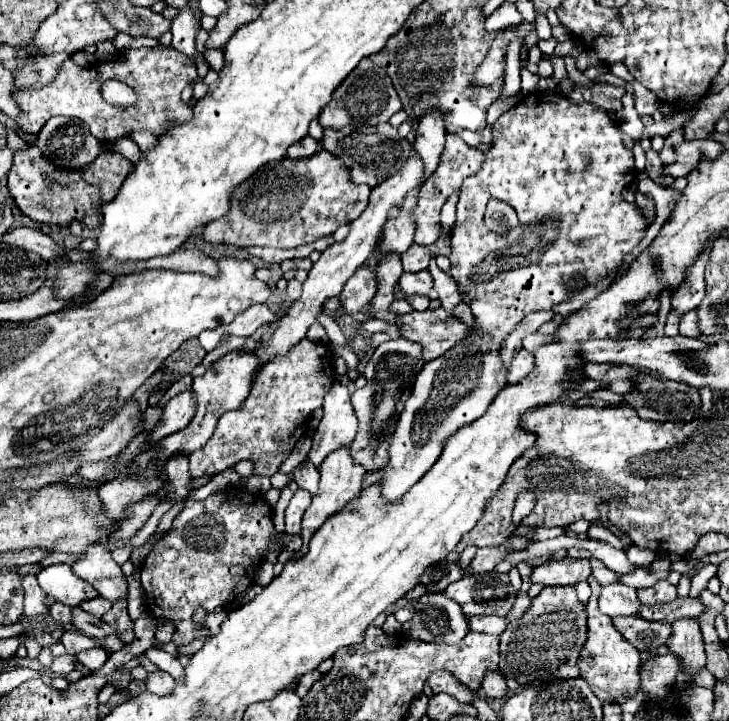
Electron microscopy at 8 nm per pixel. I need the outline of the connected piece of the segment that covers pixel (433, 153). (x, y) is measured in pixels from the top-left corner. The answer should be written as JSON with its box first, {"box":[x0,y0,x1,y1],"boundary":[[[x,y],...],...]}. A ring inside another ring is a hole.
{"box":[414,111,444,177],"boundary":[[[432,111],[426,113],[416,129],[416,141],[414,141],[414,151],[418,151],[418,157],[422,159],[422,163],[426,163],[426,177],[430,177],[438,163],[440,163],[440,155],[444,151],[444,119],[440,111]]]}

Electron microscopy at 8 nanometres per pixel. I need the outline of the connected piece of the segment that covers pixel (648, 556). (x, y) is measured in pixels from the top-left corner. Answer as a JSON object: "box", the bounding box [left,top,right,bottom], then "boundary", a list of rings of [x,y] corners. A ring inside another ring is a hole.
{"box":[626,545,656,567],"boundary":[[[632,545],[632,547],[626,551],[626,555],[628,555],[628,559],[630,559],[636,567],[650,567],[652,561],[654,561],[654,557],[656,557],[652,551],[640,549],[640,547],[636,547],[636,545]]]}

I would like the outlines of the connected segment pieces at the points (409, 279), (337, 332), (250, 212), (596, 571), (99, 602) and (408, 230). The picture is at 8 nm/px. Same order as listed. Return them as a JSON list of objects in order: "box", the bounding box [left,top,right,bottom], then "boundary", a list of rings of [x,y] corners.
[{"box":[398,271,432,295],"boundary":[[[420,271],[420,273],[402,273],[398,279],[398,287],[406,293],[406,295],[428,295],[428,291],[432,289],[432,275],[428,271]]]},{"box":[318,315,348,345],"boundary":[[[320,315],[320,317],[318,317],[318,323],[322,323],[322,325],[324,325],[324,329],[328,331],[330,341],[336,341],[338,345],[348,345],[346,335],[342,333],[340,325],[338,325],[334,319],[330,319],[330,317],[326,317],[326,315]]]},{"box":[202,151,370,247],"boundary":[[[318,151],[312,157],[304,159],[280,159],[274,163],[266,163],[266,167],[258,169],[238,191],[234,191],[230,199],[230,211],[222,219],[214,219],[214,223],[206,223],[202,231],[202,239],[206,243],[230,243],[240,247],[298,247],[292,243],[312,243],[326,235],[332,235],[340,225],[352,223],[366,209],[370,189],[364,185],[354,185],[348,177],[348,169],[342,167],[342,161],[328,151]]]},{"box":[590,557,617,586],"boundary":[[[594,557],[590,558],[592,574],[601,586],[614,583],[617,580],[617,574],[607,568],[601,561]]]},{"box":[78,597,112,617],"boundary":[[[98,597],[98,599],[90,599],[90,601],[86,601],[86,603],[80,603],[78,607],[82,607],[82,611],[88,611],[88,613],[92,613],[92,615],[96,615],[96,617],[102,617],[102,615],[112,607],[112,603],[110,603],[108,599]]]},{"box":[380,191,418,253],"boundary":[[[410,191],[410,195],[406,195],[406,203],[402,203],[402,207],[400,207],[400,215],[386,223],[380,251],[404,253],[412,245],[412,241],[414,241],[412,213],[414,213],[416,203],[418,203],[418,191]]]}]

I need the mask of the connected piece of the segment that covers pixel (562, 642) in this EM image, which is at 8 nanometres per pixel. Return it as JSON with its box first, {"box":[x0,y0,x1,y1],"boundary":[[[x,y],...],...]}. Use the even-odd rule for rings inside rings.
{"box":[498,587,586,685],"boundary":[[[544,587],[544,591],[532,599],[530,611],[520,619],[508,623],[506,631],[500,635],[500,667],[498,671],[506,679],[516,679],[522,685],[538,685],[548,675],[564,679],[578,677],[578,651],[586,641],[586,609],[578,601],[574,587]]]}

